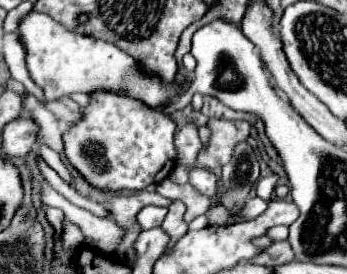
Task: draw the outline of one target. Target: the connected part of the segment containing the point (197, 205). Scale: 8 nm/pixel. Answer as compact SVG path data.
M173 184L173 186L169 186L167 190L161 190L161 194L167 196L167 198L171 198L171 200L177 198L177 200L183 200L183 202L185 202L187 212L184 214L184 220L187 220L187 222L191 222L191 220L193 220L195 216L199 216L199 214L205 214L205 212L207 212L207 206L209 206L207 198L199 196L199 192L193 190L189 184L187 184L187 186Z

